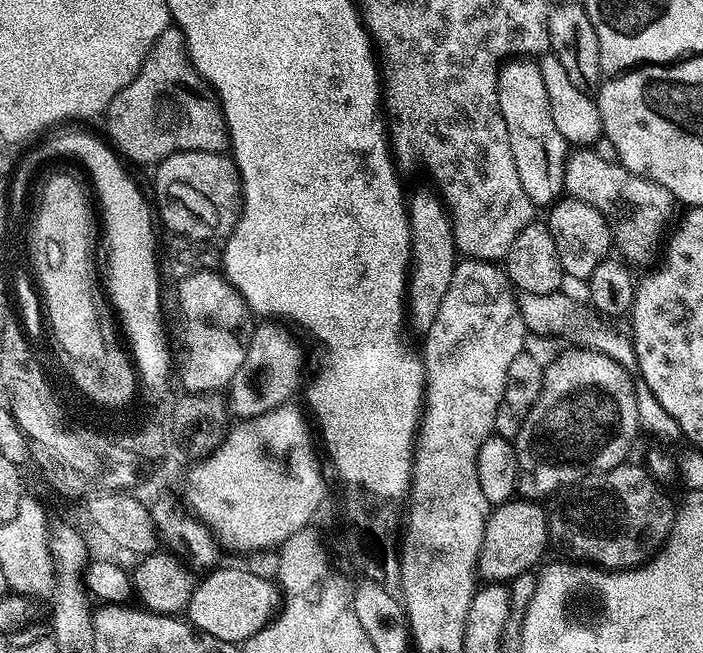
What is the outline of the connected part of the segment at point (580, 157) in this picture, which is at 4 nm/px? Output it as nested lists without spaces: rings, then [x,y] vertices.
[[[591,147],[569,155],[564,167],[564,192],[600,211],[602,218],[608,220],[615,251],[620,251],[619,255],[625,261],[633,260],[636,264],[646,263],[656,246],[659,247],[659,231],[667,224],[674,207],[670,190],[658,186],[658,182],[628,172],[618,162],[605,162]]]

